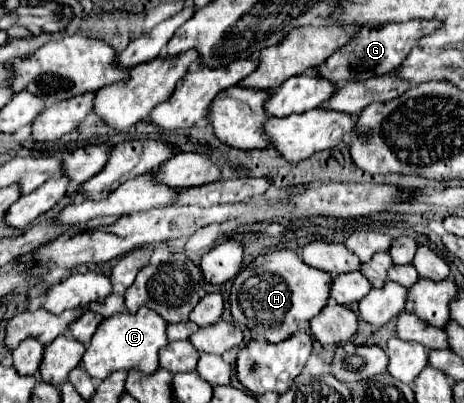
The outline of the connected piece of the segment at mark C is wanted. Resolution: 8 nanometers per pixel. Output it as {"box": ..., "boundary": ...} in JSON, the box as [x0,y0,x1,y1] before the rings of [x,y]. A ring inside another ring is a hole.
{"box":[81,307,167,381],"boundary":[[[141,307],[135,315],[133,313],[119,313],[113,317],[107,317],[99,323],[95,335],[91,337],[81,367],[97,381],[105,379],[113,371],[127,371],[127,369],[137,369],[145,375],[151,375],[157,367],[157,351],[167,345],[167,335],[165,335],[165,321],[159,317],[155,311],[149,307]]]}

